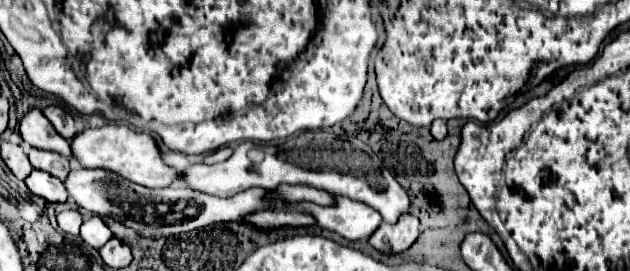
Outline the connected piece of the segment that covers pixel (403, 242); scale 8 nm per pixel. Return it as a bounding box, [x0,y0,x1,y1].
[369,215,419,253]

